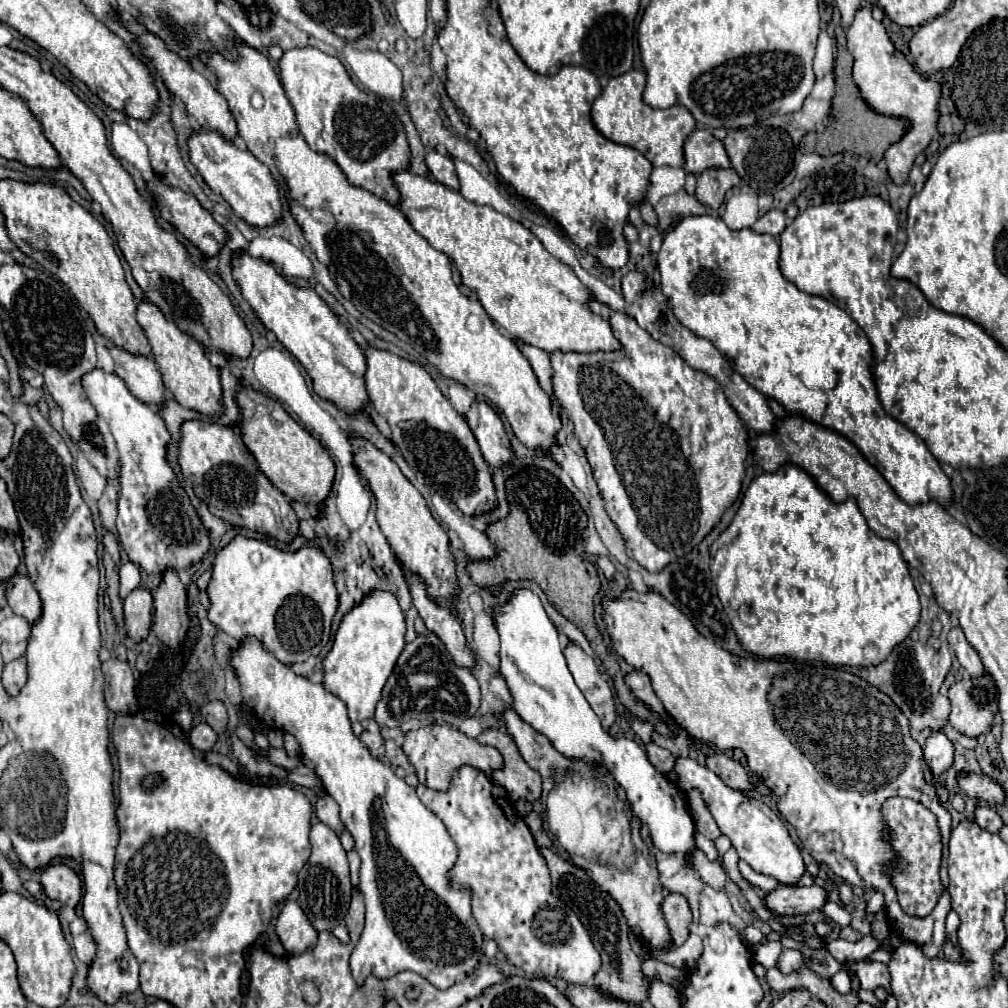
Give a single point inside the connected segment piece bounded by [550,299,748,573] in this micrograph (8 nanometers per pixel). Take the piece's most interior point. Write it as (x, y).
(652, 428)

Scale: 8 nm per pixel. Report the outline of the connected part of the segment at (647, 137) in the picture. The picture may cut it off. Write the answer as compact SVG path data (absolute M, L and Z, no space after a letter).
M628 71L608 81L602 95L592 105L592 121L596 129L610 141L628 145L638 149L646 155L652 165L670 165L670 167L684 167L684 139L696 129L696 121L692 113L682 107L674 105L668 109L654 109L644 103L642 93L646 87L646 75L642 71Z

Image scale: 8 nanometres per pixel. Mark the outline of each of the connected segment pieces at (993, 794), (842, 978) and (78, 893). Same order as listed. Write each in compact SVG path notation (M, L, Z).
M960 771L956 775L956 781L958 781L958 787L962 789L964 795L980 799L982 803L998 805L998 803L1004 801L1002 787L996 781L992 781L986 773L970 773L970 771L966 773L966 771Z
M834 975L832 977L832 985L834 989L840 993L840 995L848 995L852 989L850 989L850 979L848 975Z
M60 863L60 865L48 865L42 871L40 883L50 899L58 899L64 907L76 907L82 897L82 881L78 873Z

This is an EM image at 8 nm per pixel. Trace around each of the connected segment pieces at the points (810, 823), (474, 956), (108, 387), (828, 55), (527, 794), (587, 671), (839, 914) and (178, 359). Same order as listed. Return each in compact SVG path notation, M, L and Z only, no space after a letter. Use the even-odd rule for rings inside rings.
M624 589L620 597L616 599L608 599L608 597L602 597L602 607L604 607L604 623L606 623L606 629L608 629L608 635L610 635L610 641L616 649L616 653L620 657L624 657L624 661L628 665L632 665L634 669L638 671L644 671L650 675L650 681L652 681L652 687L654 687L654 693L658 695L658 699L662 701L664 709L670 713L670 717L688 731L688 735L692 739L700 739L708 745L714 745L716 749L720 751L728 751L728 749L734 749L734 747L740 747L748 759L748 767L752 773L758 775L758 779L768 785L774 795L776 795L776 807L780 811L780 815L796 829L800 841L802 841L802 847L818 861L818 863L824 863L832 869L834 875L842 877L848 885L852 887L860 887L860 889L876 889L884 895L884 909L886 909L886 915L888 915L888 921L890 925L894 927L892 933L896 933L900 939L908 941L908 943L914 943L922 949L922 953L928 957L928 959L934 959L938 957L938 953L942 951L944 943L946 943L946 929L944 929L944 923L946 923L946 915L950 911L950 899L948 899L948 893L944 891L944 895L940 897L940 901L936 903L936 907L932 909L930 915L926 917L910 917L906 915L900 905L898 905L898 897L896 897L896 889L890 881L890 875L888 875L888 869L894 867L898 863L898 853L896 849L890 845L890 829L888 829L888 823L884 821L882 817L882 803L888 799L888 797L910 797L910 799L916 799L920 803L924 803L936 817L938 817L938 823L940 823L940 831L942 831L942 843L944 847L948 845L948 839L950 839L950 813L948 809L942 807L942 803L938 801L938 795L936 795L936 783L934 783L934 777L932 777L932 771L930 767L926 765L924 761L924 753L922 753L922 747L910 737L910 723L908 723L908 717L896 707L896 703L886 695L882 693L880 689L876 689L874 685L870 685L868 681L860 679L858 675L852 675L844 669L836 669L836 667L830 667L830 665L820 665L820 663L804 663L804 661L790 661L790 659L742 659L742 657L736 657L728 651L724 651L720 645L716 645L714 641L706 639L704 635L700 635L692 621L680 611L676 609L668 599L664 599L660 593L656 591L648 591L648 593L638 593L634 589Z
M244 637L240 645L230 651L228 661L240 683L244 703L248 703L268 727L296 737L302 759L314 767L326 793L336 799L340 805L340 819L354 837L354 849L362 859L360 891L366 903L366 927L350 957L354 979L362 983L368 975L392 977L410 969L424 975L434 987L448 989L456 979L460 979L460 975L466 975L478 965L484 937L472 917L472 893L468 889L452 889L448 883L448 871L452 869L452 863L456 863L456 845L452 843L444 823L422 805L416 787L396 777L386 763L376 761L368 753L352 733L346 703L326 691L324 685L296 675L288 665L280 663L270 651L266 651L256 637Z
M94 367L90 373L82 375L82 387L98 417L108 423L120 451L122 491L116 527L122 549L132 563L140 565L148 573L158 575L166 567L182 571L188 565L198 563L210 549L210 539L172 467L166 463L166 445L170 441L170 433L166 431L164 419L152 405L134 397L116 373Z
M822 31L818 37L818 47L816 47L816 57L814 57L814 73L816 79L822 79L834 63L834 39Z
M496 727L484 729L478 735L478 741L484 745L492 745L496 747L502 757L504 757L504 765L502 769L492 771L492 779L494 783L502 785L508 795L518 801L518 799L526 799L530 803L534 803L536 799L540 799L540 791L542 791L542 779L540 773L534 771L518 753L514 741L510 735L502 733Z
M568 641L564 647L564 657L568 663L568 669L574 677L574 683L584 693L588 705L592 711L600 717L602 727L608 731L616 721L616 707L614 707L614 695L610 685L602 679L600 669L596 667L594 659L588 657L580 645L574 641Z
M828 901L821 908L825 916L833 922L838 923L842 927L849 926L851 923L851 916L843 905L836 902Z
M140 301L138 303L138 325L144 329L148 343L152 347L156 365L162 373L164 387L172 393L172 397L188 409L200 411L204 415L214 415L222 409L220 397L222 397L222 387L220 387L220 377L218 369L208 361L204 347L188 333L180 331L174 321L170 321L156 305L150 301Z

